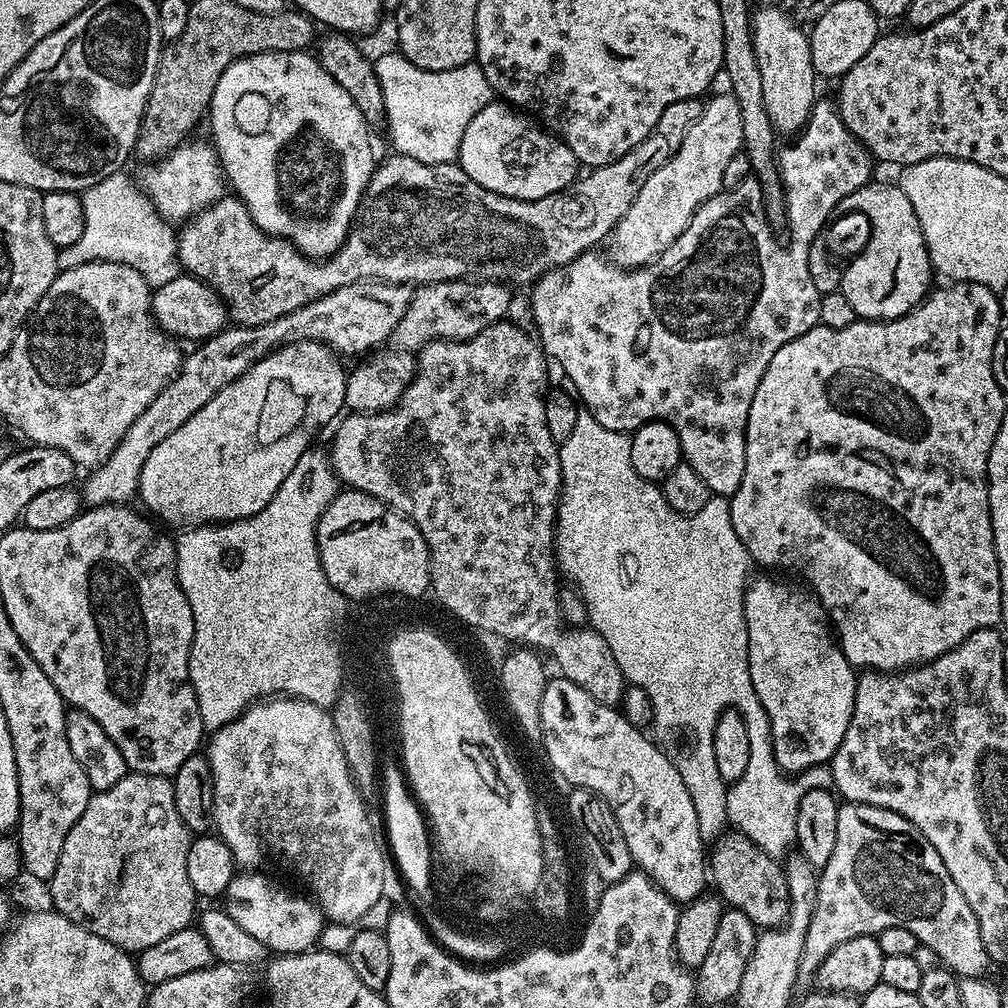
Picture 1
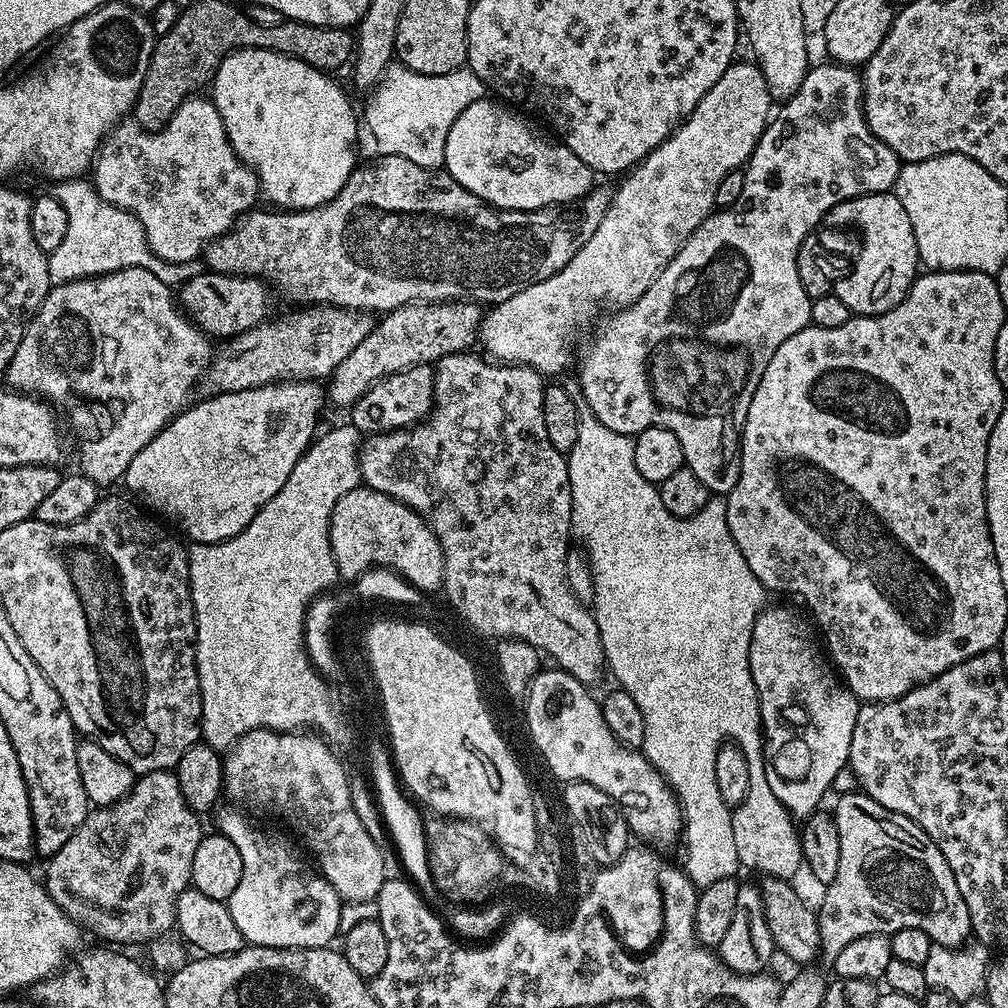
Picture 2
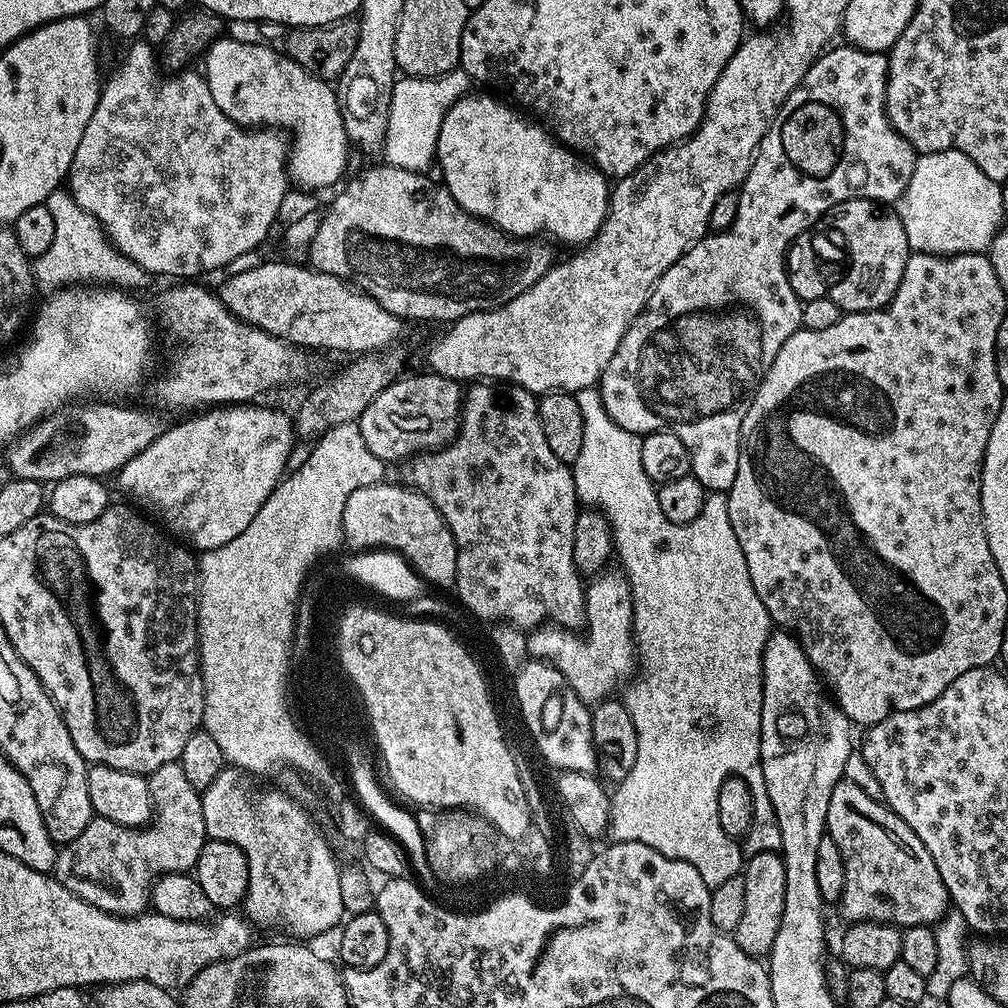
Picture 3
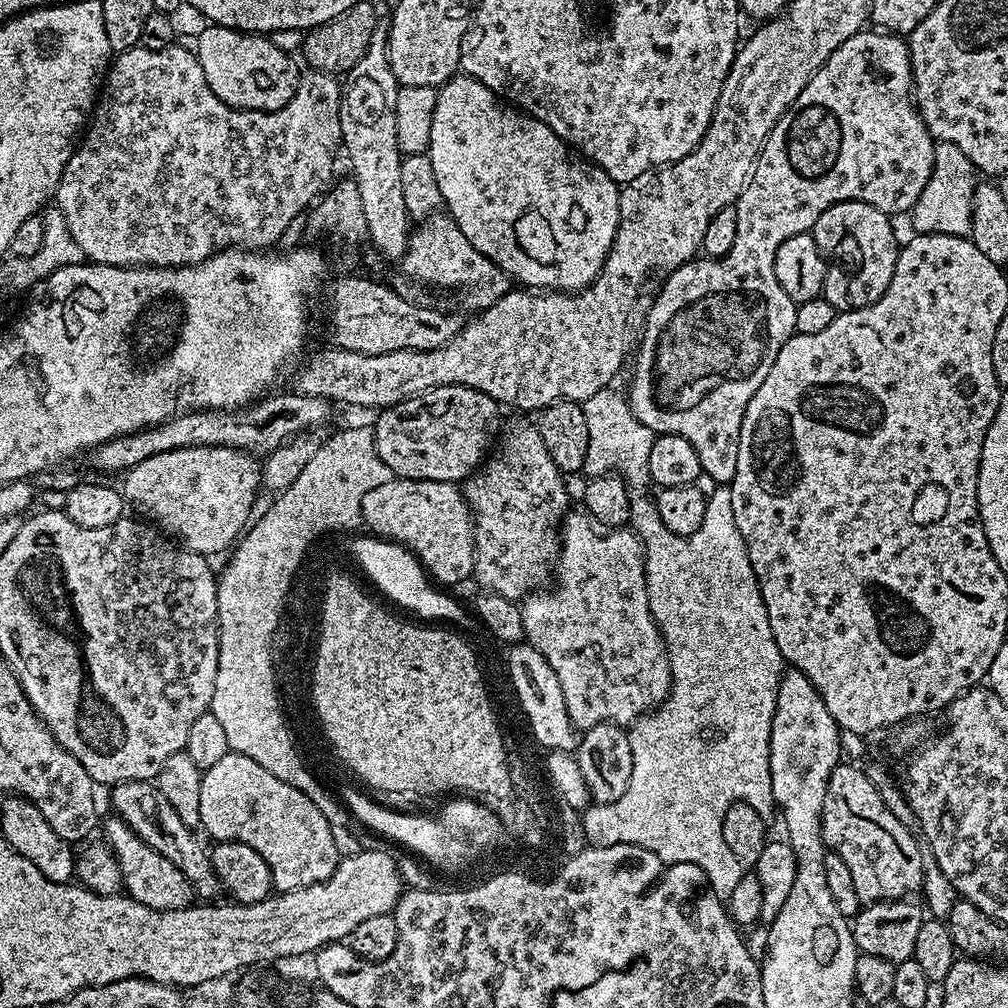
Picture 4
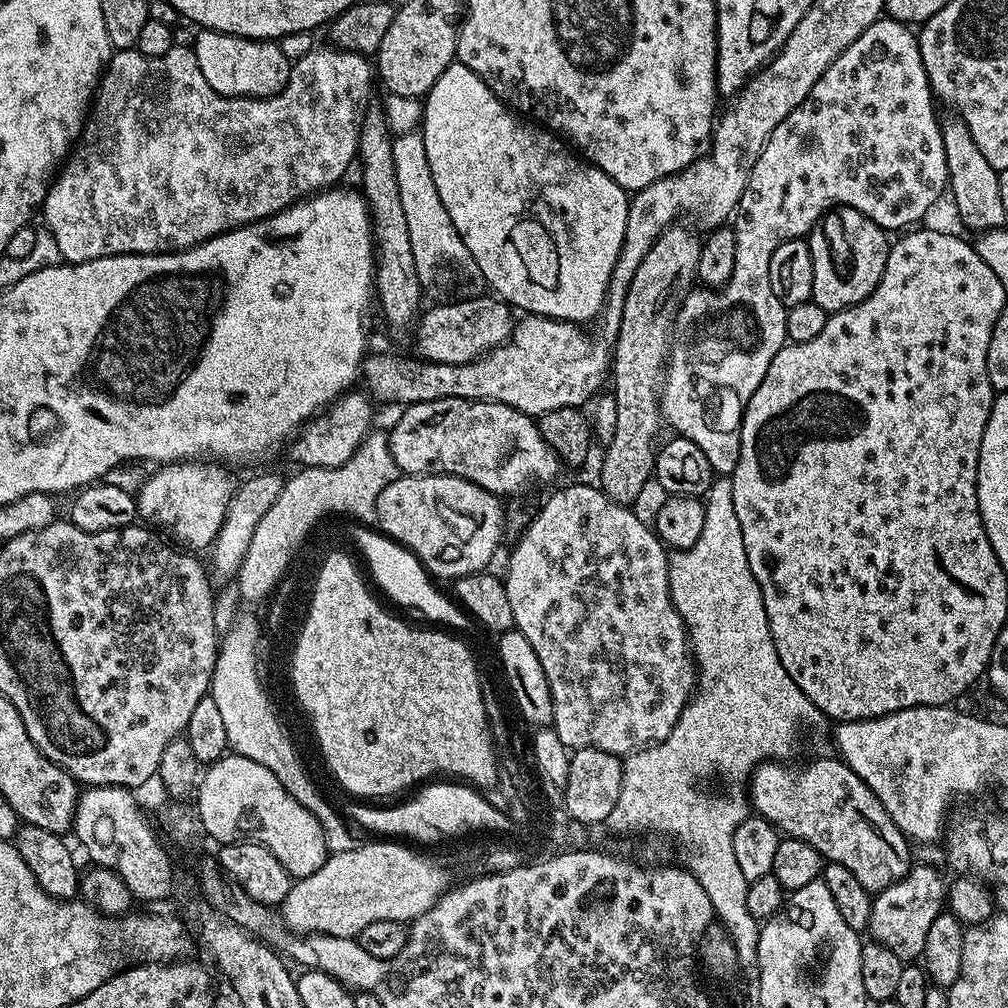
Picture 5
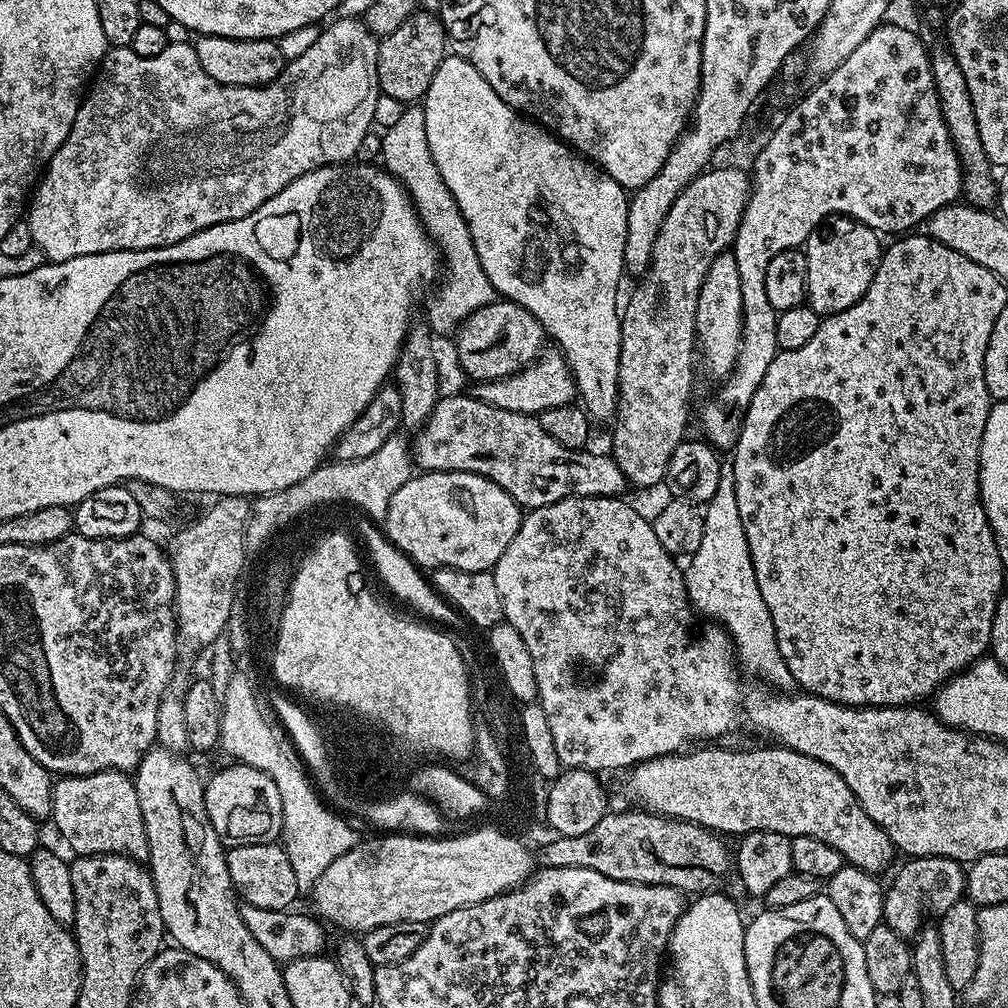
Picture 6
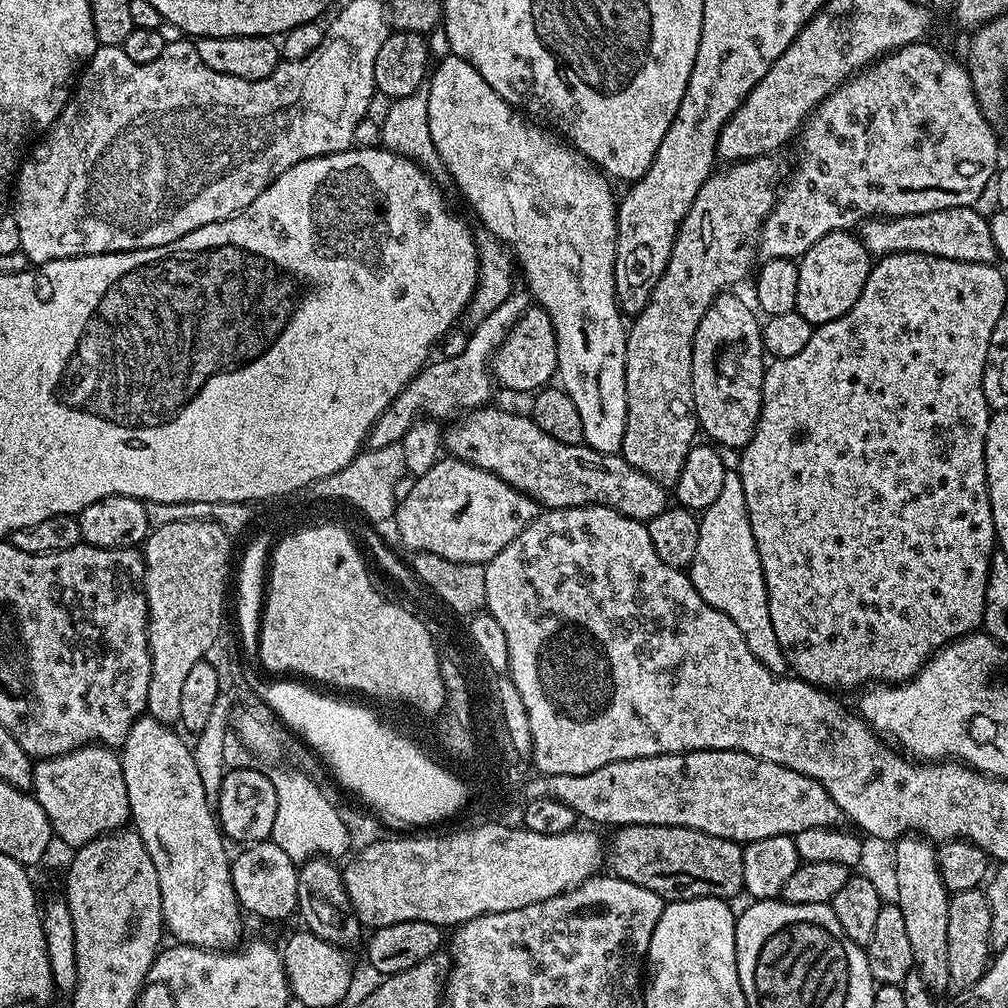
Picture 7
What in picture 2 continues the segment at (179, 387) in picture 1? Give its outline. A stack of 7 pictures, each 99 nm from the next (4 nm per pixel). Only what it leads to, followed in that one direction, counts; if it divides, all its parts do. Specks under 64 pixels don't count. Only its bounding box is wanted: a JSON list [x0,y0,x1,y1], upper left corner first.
[206,306,374,394]

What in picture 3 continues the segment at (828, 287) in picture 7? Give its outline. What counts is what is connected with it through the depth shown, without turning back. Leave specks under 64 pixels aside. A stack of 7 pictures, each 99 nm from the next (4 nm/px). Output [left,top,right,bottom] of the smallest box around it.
[830,198,910,313]

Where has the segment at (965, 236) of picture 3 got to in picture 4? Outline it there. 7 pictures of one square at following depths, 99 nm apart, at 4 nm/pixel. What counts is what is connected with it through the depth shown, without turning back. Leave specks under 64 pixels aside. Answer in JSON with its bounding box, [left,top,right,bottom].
[910,142,977,235]

